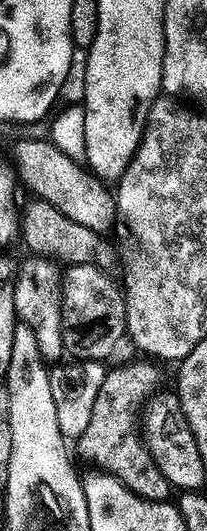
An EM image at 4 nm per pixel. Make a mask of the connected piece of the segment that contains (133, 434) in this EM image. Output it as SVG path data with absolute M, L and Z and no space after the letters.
M142 360L146 362L126 362L123 366L118 366L113 370L113 368L107 369L106 375L104 376L104 384L100 384L100 392L96 395L96 400L92 407L92 416L88 419L88 428L84 428L84 432L78 439L76 439L76 446L78 446L79 450L82 452L83 456L88 458L90 463L92 463L95 467L99 469L105 470L106 473L111 474L112 476L116 476L120 479L122 483L127 486L130 491L134 494L140 495L142 498L147 498L148 500L152 500L153 502L165 502L167 499L171 497L170 493L172 493L172 487L170 481L164 476L164 472L160 472L160 468L156 466L156 460L150 455L150 449L146 446L146 440L144 437L144 426L140 421L140 415L143 413L144 407L159 393L158 385L162 382L162 374L157 370L155 363L150 360Z

